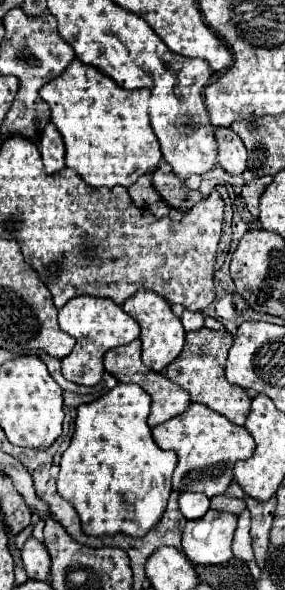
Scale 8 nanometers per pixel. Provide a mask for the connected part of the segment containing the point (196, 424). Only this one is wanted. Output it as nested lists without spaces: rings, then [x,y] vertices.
[[[192,403],[182,415],[166,421],[164,425],[156,425],[152,429],[152,437],[160,449],[170,449],[178,455],[178,465],[172,477],[172,489],[176,491],[192,491],[204,493],[208,497],[222,495],[226,487],[232,483],[232,467],[240,459],[248,459],[254,453],[252,435],[228,421],[224,415]]]

